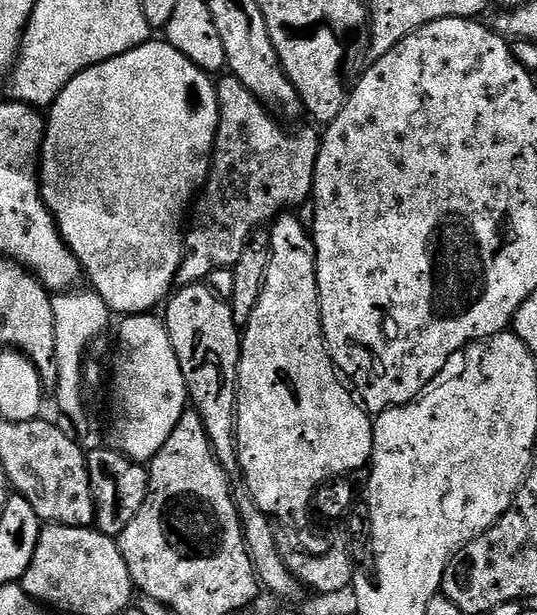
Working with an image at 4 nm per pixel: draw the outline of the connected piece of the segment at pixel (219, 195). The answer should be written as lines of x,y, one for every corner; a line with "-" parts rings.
222,77
216,82
218,131
210,172
193,207
194,227
189,227
185,235
185,254
176,281
179,287
201,283
214,269
234,267
255,230
273,223
279,214
301,206
314,193
319,131
298,130
289,134
238,78

